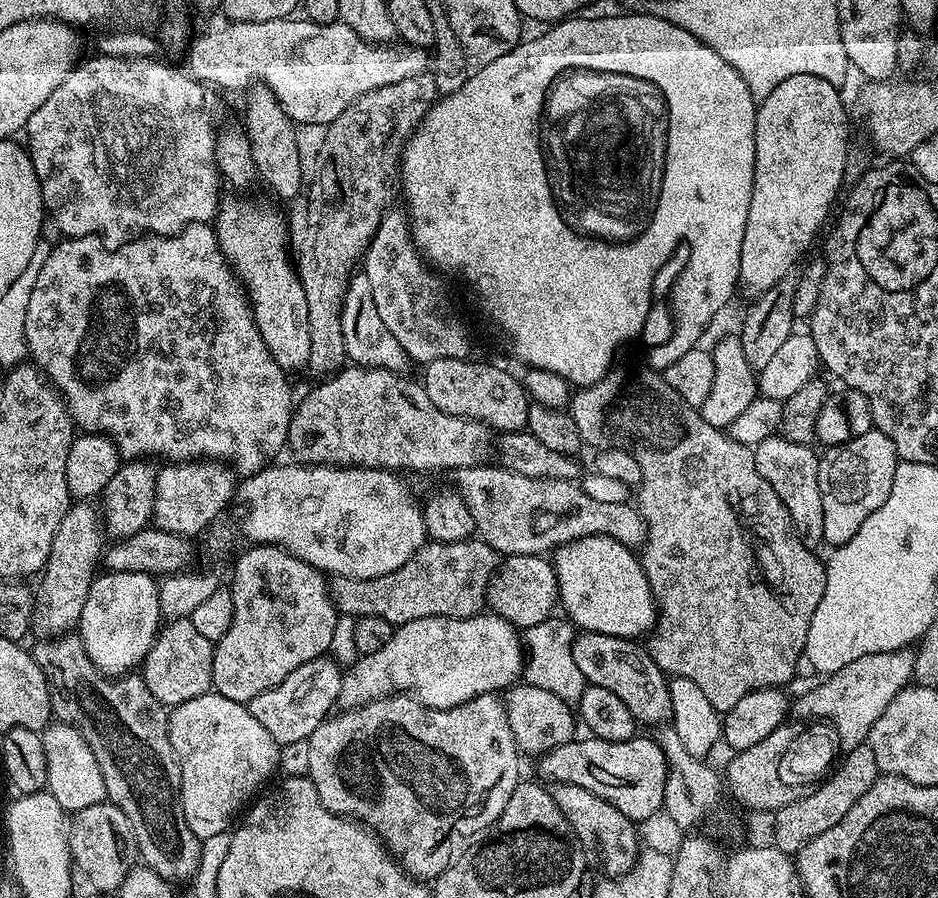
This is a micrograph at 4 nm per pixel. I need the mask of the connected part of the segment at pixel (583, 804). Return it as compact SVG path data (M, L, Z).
M553 783L550 788L558 810L570 822L574 834L590 853L591 859L604 867L603 875L608 878L625 876L636 865L636 858L642 851L642 843L636 837L637 825L622 810L610 806L606 798L598 798L598 794L590 794L590 790L582 790L582 786Z

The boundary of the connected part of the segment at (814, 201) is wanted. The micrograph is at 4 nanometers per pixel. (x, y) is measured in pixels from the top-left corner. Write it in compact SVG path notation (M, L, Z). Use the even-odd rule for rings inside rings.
M794 74L794 78L786 78L786 82L781 82L771 94L766 94L766 98L759 101L756 109L754 182L750 214L746 214L746 234L742 234L738 281L739 287L749 292L749 297L761 296L770 290L770 286L793 275L792 267L809 255L808 247L815 242L840 192L840 183L848 168L848 112L844 109L840 92L841 89L826 82L826 78L818 78L814 74Z

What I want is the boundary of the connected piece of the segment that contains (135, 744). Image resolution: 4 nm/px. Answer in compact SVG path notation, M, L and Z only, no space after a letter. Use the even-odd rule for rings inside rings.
M65 634L40 640L32 648L32 655L48 679L53 717L61 723L74 726L90 743L94 758L98 758L102 778L106 782L108 800L118 806L118 810L122 810L126 818L130 818L136 835L139 859L166 881L191 881L200 865L202 842L186 822L184 807L180 804L176 789L180 782L180 760L174 754L174 746L168 733L169 709L162 702L158 702L154 694L150 694L143 675L125 674L109 678L102 674L86 654L79 635Z

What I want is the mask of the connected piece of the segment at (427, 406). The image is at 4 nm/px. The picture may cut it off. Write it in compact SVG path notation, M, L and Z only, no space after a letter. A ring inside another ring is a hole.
M345 366L341 368L339 372L329 375L323 382L317 383L320 384L317 388L310 389L301 400L299 397L298 403L295 405L292 413L287 447L290 449L290 452L292 448L293 454L296 455L293 457L302 464L338 464L341 466L355 466L358 468L387 468L389 470L409 468L412 472L436 472L439 468L455 470L485 463L485 461L489 459L488 451L491 453L494 448L494 436L488 425L478 422L477 420L467 420L466 418L451 416L442 410L438 410L438 406L434 406L434 402L430 402L430 398L426 394L423 383L416 381L415 384L414 381L407 380L408 378L407 375L399 372L387 372L381 368Z

